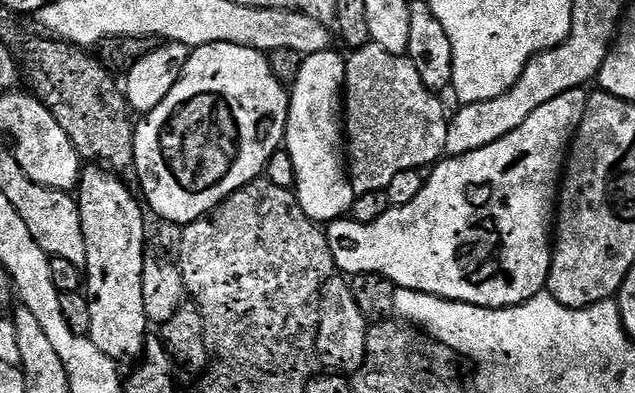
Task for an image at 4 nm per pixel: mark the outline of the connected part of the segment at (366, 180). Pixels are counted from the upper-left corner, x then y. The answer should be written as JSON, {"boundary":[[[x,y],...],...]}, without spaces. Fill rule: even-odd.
{"boundary":[[[374,44],[362,46],[350,57],[346,59],[347,71],[343,81],[347,174],[356,195],[386,191],[389,180],[393,180],[397,172],[422,171],[423,166],[434,167],[444,157],[449,118],[446,113],[443,115],[442,104],[431,99],[434,97],[425,88],[412,58],[390,54]]]}

